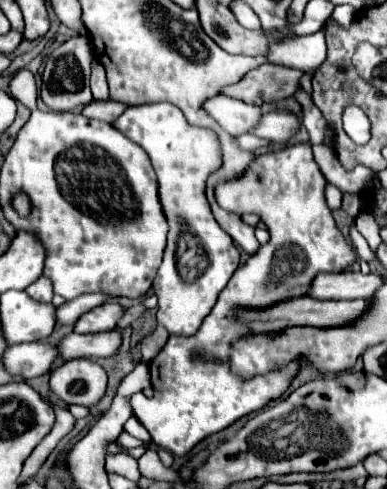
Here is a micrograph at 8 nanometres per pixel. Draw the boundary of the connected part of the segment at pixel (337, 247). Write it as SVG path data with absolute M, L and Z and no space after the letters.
M302 142L272 154L254 156L240 176L216 186L214 194L218 204L234 214L258 214L270 232L270 242L234 272L196 334L168 338L166 346L150 362L154 396L130 396L128 404L132 414L150 432L156 446L162 446L176 456L184 456L202 438L228 428L242 416L262 410L268 402L280 398L288 390L298 372L298 362L288 364L280 372L256 376L254 380L236 380L234 384L234 376L226 368L226 362L218 360L226 360L230 340L249 336L252 332L250 326L238 320L238 308L266 308L272 306L274 300L304 296L318 272L338 272L358 260L356 248L346 242L334 224L332 210L324 198L326 184L326 178L314 162L312 146Z

